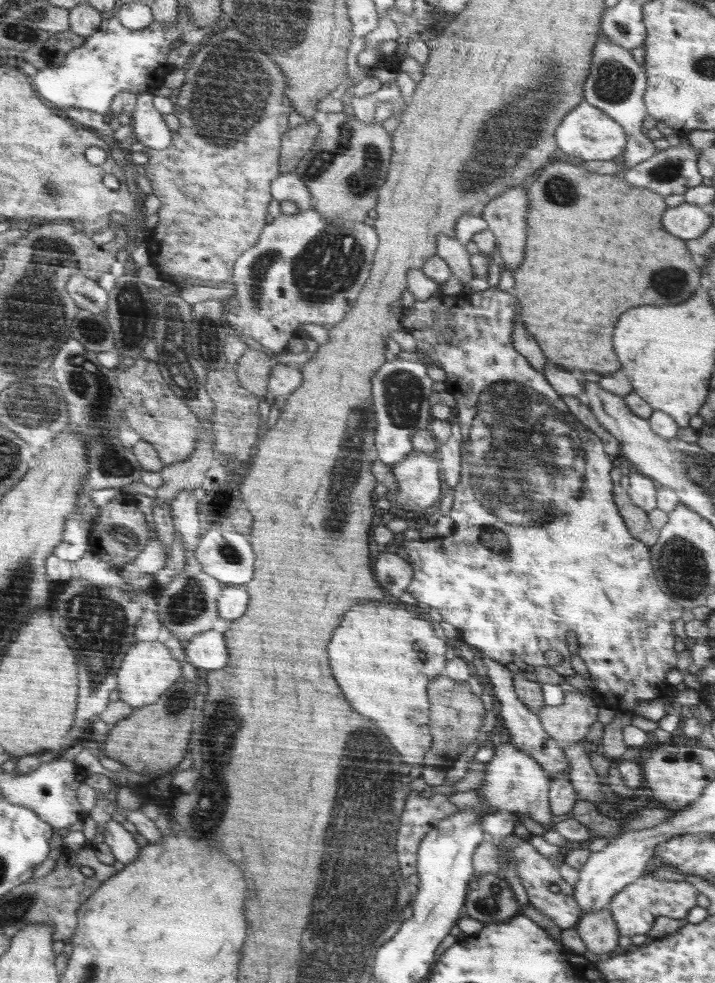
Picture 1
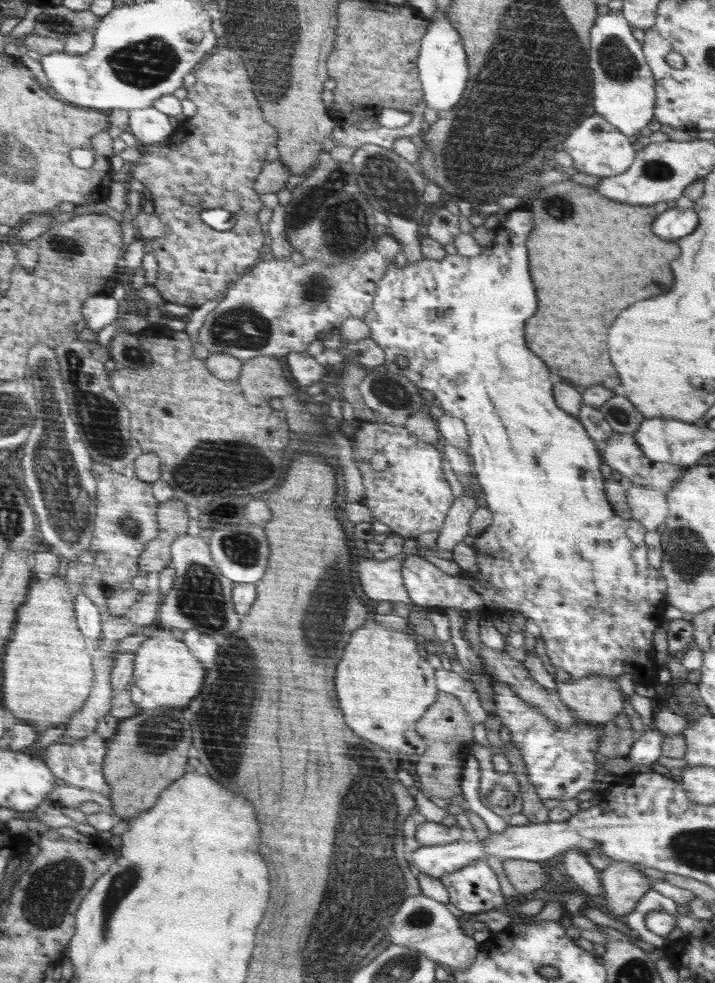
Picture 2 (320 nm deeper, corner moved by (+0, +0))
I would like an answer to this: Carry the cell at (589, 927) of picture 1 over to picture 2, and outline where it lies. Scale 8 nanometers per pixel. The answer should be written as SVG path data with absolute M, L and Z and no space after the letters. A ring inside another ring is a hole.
M612 862L600 872L603 897L610 916L624 920L632 913L639 900L651 889L651 880L637 864Z

